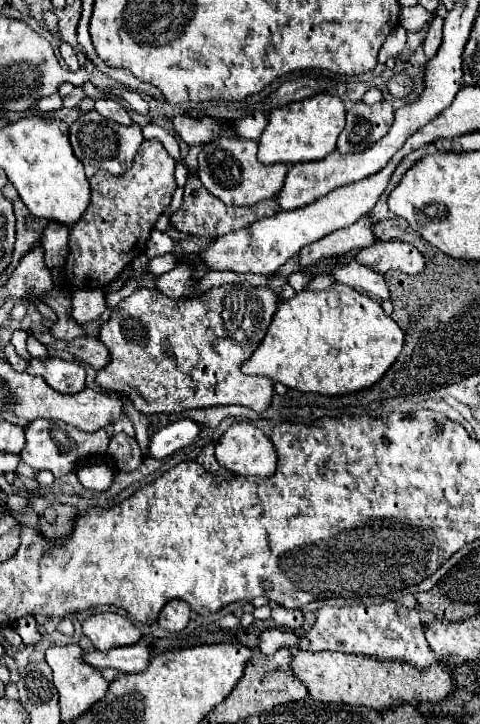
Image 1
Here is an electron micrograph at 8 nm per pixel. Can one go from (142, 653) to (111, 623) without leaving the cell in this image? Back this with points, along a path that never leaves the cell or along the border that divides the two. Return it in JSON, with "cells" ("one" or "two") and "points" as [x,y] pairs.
{"cells":"two","points":[[95,649],[107,651],[113,649],[114,647],[135,645],[136,643],[138,643],[138,641],[141,641],[143,639],[143,636]]}

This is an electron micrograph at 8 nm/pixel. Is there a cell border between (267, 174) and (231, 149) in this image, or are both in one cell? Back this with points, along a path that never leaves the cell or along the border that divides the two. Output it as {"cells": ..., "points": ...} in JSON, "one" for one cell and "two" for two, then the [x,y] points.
{"cells":"one","points":[[248,165]]}

